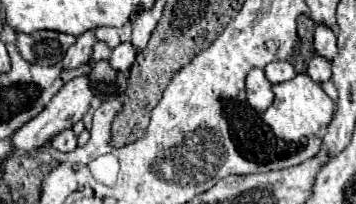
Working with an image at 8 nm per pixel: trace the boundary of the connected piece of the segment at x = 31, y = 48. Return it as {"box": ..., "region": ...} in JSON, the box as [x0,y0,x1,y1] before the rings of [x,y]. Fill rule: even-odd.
{"box":[16,31,76,65],"region":[[[36,31],[32,35],[18,33],[16,47],[28,63],[56,65],[64,59],[66,49],[76,41],[74,35],[58,31]]]}

